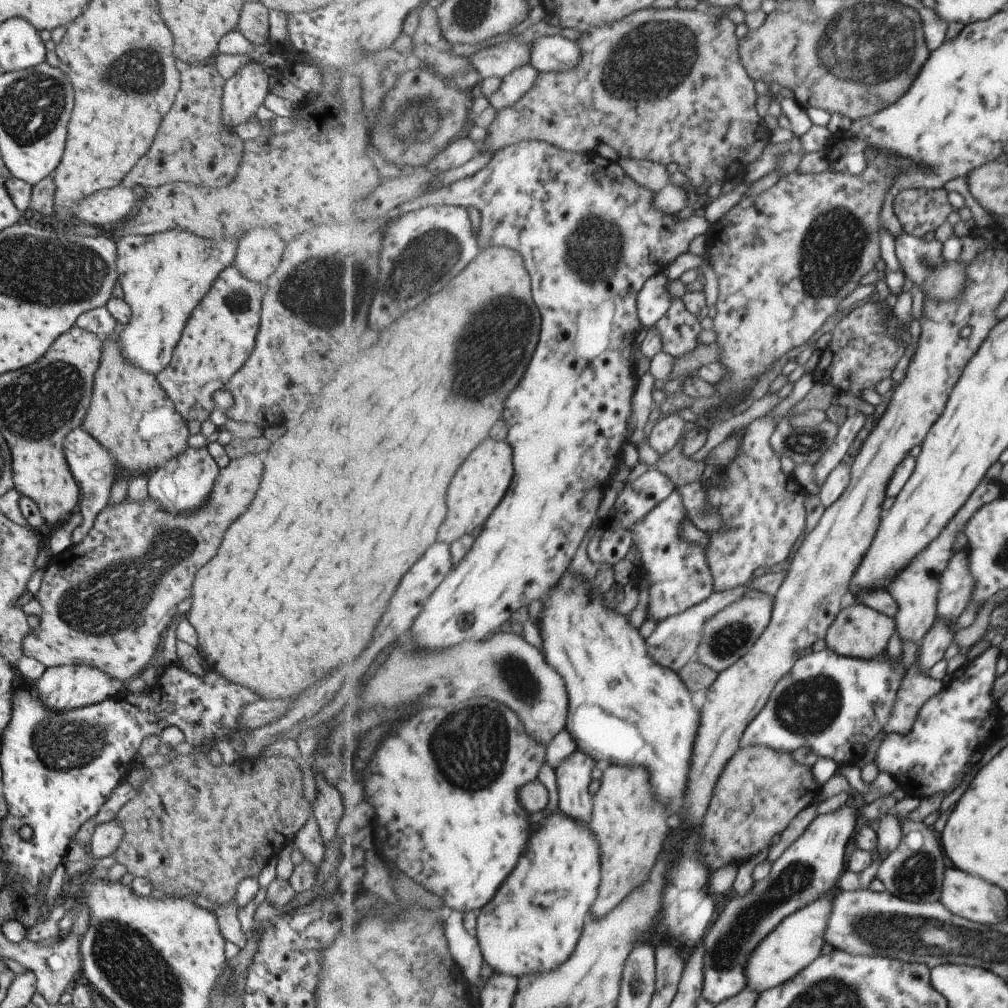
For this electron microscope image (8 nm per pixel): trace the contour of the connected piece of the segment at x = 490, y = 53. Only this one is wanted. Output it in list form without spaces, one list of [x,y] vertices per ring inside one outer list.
[[[513,41],[491,44],[469,57],[471,64],[483,76],[505,78],[515,68],[521,68],[523,64],[531,63],[531,48],[533,42]]]

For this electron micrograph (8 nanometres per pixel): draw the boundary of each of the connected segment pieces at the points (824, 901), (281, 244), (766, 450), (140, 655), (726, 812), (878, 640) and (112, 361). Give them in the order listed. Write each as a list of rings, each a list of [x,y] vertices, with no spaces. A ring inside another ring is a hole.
[[[835,888],[835,891],[830,891],[817,902],[801,908],[765,938],[764,943],[757,948],[757,952],[749,958],[749,964],[745,966],[745,972],[749,972],[748,988],[757,992],[776,988],[800,975],[805,968],[813,965],[821,957],[823,945],[826,943],[825,935],[828,934],[829,920],[833,916],[836,891],[838,889]]]
[[[256,226],[237,240],[233,268],[263,289],[279,265],[286,244],[273,230]]]
[[[804,374],[794,384],[791,394],[784,396],[765,416],[748,425],[739,443],[737,457],[725,469],[723,484],[707,488],[709,504],[719,508],[725,518],[721,530],[708,532],[710,544],[705,547],[716,577],[713,593],[731,592],[749,585],[755,570],[764,568],[768,571],[787,560],[797,540],[803,536],[807,522],[807,494],[791,474],[781,470],[780,455],[772,448],[772,437],[789,410],[799,404],[815,384],[814,374]]]
[[[251,454],[230,460],[219,470],[209,500],[197,512],[169,516],[149,497],[141,502],[125,497],[119,504],[102,509],[79,544],[50,556],[34,596],[41,606],[39,624],[21,640],[23,655],[37,660],[45,669],[75,664],[97,668],[109,680],[124,684],[139,676],[154,662],[164,632],[176,617],[177,604],[190,598],[197,570],[215,556],[225,528],[249,506],[261,478],[261,458],[263,454]]]
[[[759,744],[738,749],[736,756],[733,756],[725,768],[724,775],[717,782],[712,803],[702,825],[705,834],[705,864],[709,864],[711,872],[715,873],[727,864],[742,864],[751,856],[759,854],[771,845],[775,836],[788,831],[793,820],[796,820],[805,808],[816,803],[822,786],[817,782],[816,776],[813,776],[812,768],[799,764],[791,752],[777,752]]]
[[[853,604],[845,608],[845,612],[837,616],[836,623],[832,626],[833,628],[829,628],[828,631],[829,636],[825,639],[827,648],[841,656],[861,658],[861,660],[875,660],[877,656],[885,656],[897,631],[895,619],[865,604]]]
[[[116,336],[102,342],[101,360],[93,376],[89,408],[81,428],[91,432],[93,440],[113,456],[117,474],[131,478],[148,475],[185,452],[189,438],[187,426],[157,383],[156,376],[121,360]]]

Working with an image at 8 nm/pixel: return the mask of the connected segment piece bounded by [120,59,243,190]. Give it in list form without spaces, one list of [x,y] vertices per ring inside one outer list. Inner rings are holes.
[[[177,59],[179,92],[171,110],[161,120],[151,147],[120,184],[143,186],[146,190],[172,182],[185,182],[209,189],[229,184],[241,160],[243,140],[221,124],[219,100],[226,81],[211,64],[189,64]]]

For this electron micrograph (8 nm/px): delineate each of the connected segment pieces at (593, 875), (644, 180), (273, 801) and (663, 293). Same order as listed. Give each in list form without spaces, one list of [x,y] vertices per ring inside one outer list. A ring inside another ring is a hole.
[[[561,812],[549,814],[533,834],[533,844],[517,872],[501,884],[493,904],[479,916],[477,936],[485,961],[495,973],[517,978],[561,966],[575,952],[587,922],[593,920],[591,908],[599,884],[601,846],[595,832]]]
[[[618,157],[622,168],[641,186],[653,192],[658,192],[670,185],[671,174],[667,172],[666,166],[647,160],[633,160],[633,158]]]
[[[197,749],[195,752],[186,755],[176,754],[175,758],[171,762],[167,762],[165,766],[151,768],[150,777],[148,773],[146,780],[137,788],[137,796],[133,796],[129,802],[125,802],[113,818],[113,822],[117,822],[117,826],[123,832],[121,843],[113,855],[115,862],[123,865],[128,874],[133,877],[145,878],[151,884],[151,890],[162,892],[171,898],[181,898],[191,894],[191,884],[193,884],[193,894],[199,894],[199,892],[209,894],[211,902],[219,902],[221,906],[224,906],[236,896],[237,886],[245,878],[257,877],[263,866],[271,858],[277,857],[281,848],[290,846],[296,833],[311,816],[312,808],[302,795],[302,772],[293,759],[285,756],[270,756],[266,759],[240,758],[232,764],[225,764],[222,761],[214,762],[212,758],[211,753],[203,754]]]
[[[665,273],[657,274],[645,284],[638,300],[638,314],[642,327],[653,328],[660,322],[673,305],[673,296],[667,290],[669,278]]]

